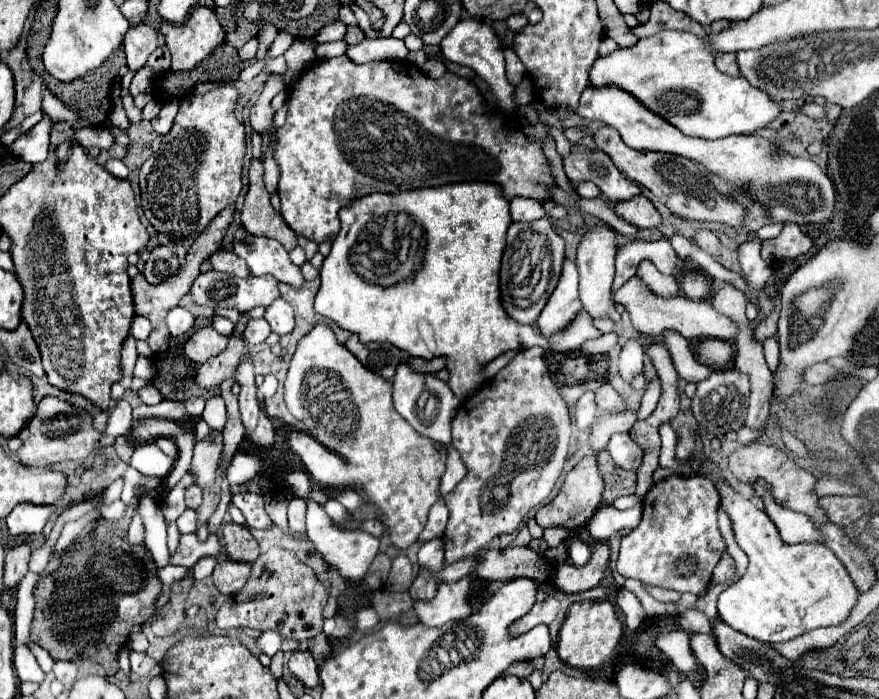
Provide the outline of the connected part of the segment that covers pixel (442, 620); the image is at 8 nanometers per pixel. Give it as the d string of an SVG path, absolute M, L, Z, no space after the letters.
M463 577L457 583L443 583L431 601L417 601L419 623L443 627L447 621L465 621L471 615L471 579Z

